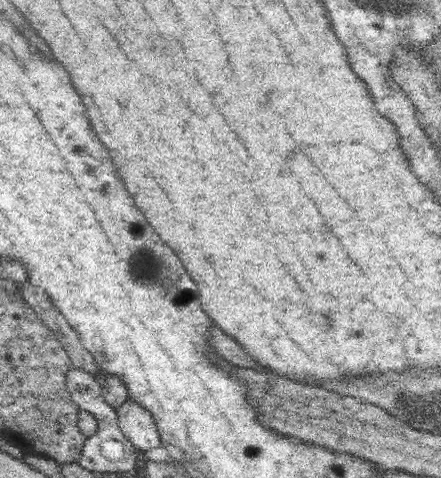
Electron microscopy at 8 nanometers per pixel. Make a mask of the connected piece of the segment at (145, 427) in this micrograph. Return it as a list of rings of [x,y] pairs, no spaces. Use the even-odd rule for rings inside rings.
[[[127,396],[125,402],[117,408],[117,421],[124,436],[137,450],[146,452],[161,446],[155,418],[141,404]]]

